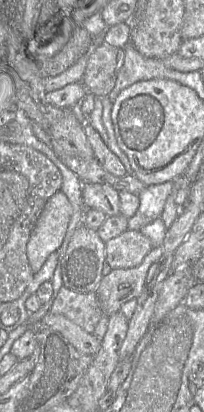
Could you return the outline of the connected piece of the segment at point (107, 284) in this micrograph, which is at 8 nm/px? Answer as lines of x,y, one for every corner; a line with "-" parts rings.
154,247
138,266
112,269
108,275
103,276
95,292
103,315
111,316
124,303
140,296
150,266
159,260
162,253
162,247

